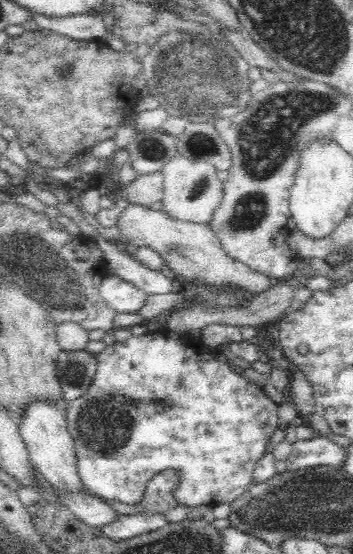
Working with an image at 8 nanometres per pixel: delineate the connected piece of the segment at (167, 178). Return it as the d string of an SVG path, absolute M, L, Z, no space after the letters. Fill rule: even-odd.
M180 156L172 158L161 172L164 174L163 196L159 199L160 212L170 220L186 224L206 224L220 201L220 187L214 167L206 163L190 162Z

